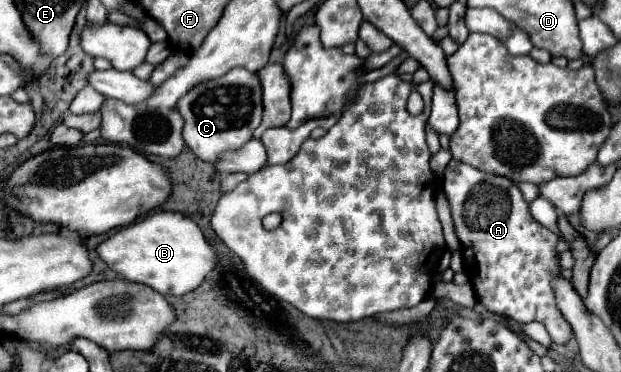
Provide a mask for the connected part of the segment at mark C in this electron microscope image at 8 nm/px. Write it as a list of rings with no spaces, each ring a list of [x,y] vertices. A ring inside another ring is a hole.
[[[234,68],[222,78],[194,86],[178,106],[184,116],[184,142],[204,162],[216,164],[224,152],[242,148],[262,120],[262,88],[256,74]]]

